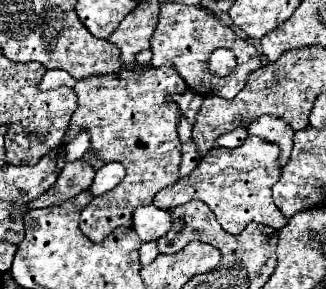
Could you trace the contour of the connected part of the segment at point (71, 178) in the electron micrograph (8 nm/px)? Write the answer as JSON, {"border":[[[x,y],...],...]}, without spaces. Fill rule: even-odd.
{"border":[[[80,157],[72,163],[66,163],[62,173],[58,175],[56,183],[44,195],[30,201],[26,207],[32,209],[32,207],[60,205],[60,203],[72,199],[74,195],[78,195],[80,191],[88,189],[92,185],[92,179],[94,179],[94,167],[90,163],[86,163],[84,157]]]}

